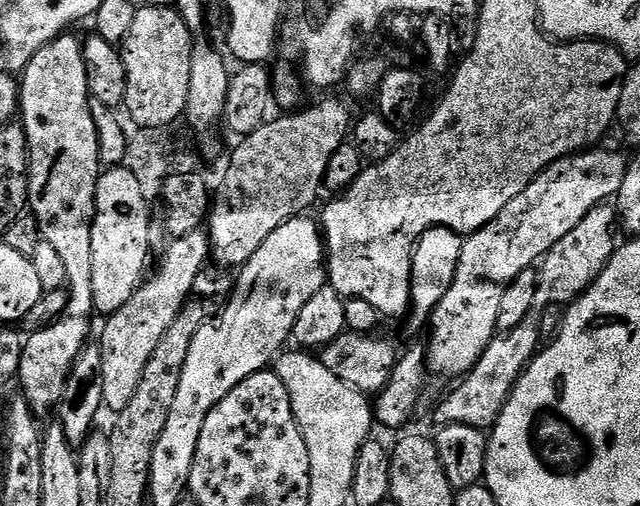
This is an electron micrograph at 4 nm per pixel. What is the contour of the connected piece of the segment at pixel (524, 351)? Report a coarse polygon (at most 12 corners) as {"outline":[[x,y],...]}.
{"outline":[[594,207],[540,260],[520,325],[495,334],[453,384],[435,424],[493,428],[565,308],[604,273],[620,216]]}

